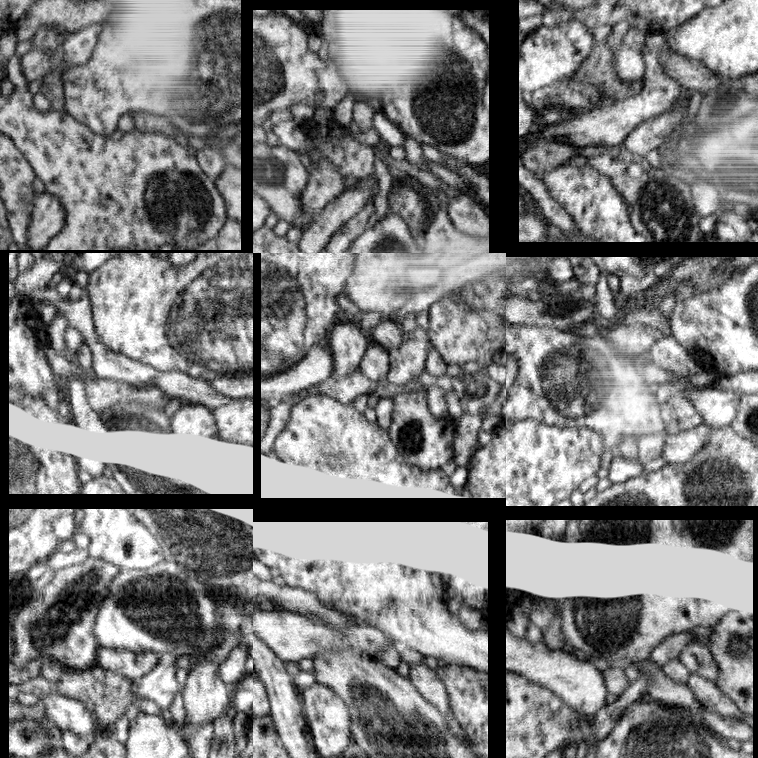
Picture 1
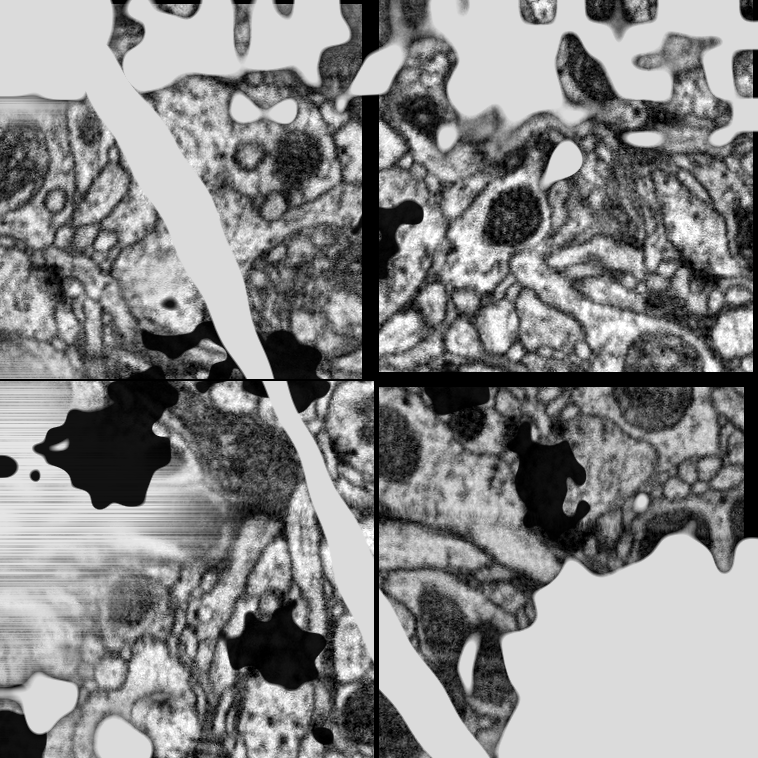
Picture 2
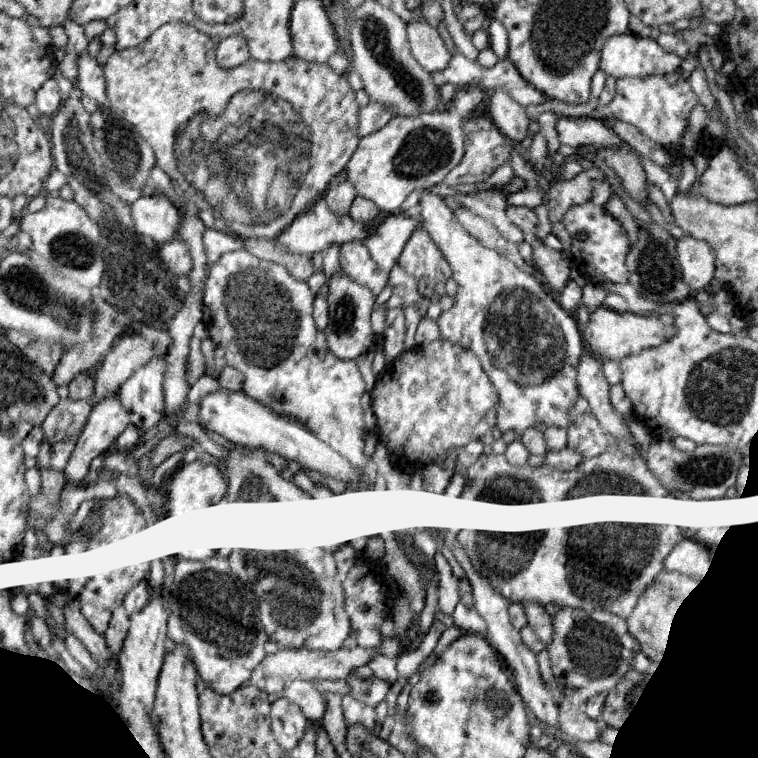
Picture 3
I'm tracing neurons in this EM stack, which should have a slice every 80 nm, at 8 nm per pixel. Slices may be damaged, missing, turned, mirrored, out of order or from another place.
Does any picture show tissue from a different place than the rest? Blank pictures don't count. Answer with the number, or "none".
none

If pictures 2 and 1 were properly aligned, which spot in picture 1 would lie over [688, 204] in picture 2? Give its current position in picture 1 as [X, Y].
[587, 194]

